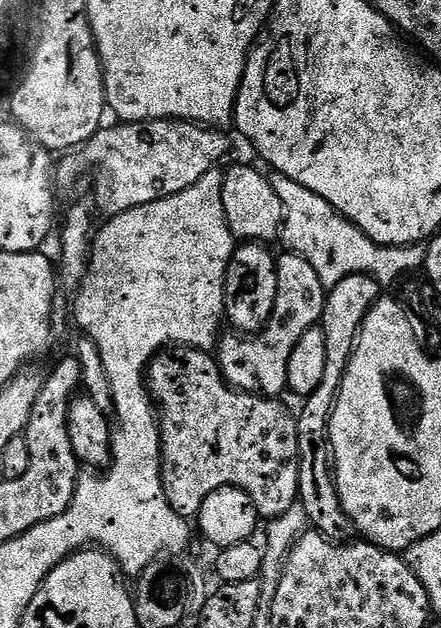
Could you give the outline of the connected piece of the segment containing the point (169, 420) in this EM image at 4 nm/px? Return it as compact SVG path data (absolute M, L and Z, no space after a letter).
M172 346L165 348L152 359L152 363L146 371L146 385L148 393L152 395L152 401L158 407L158 421L160 424L160 463L164 473L164 491L166 500L170 500L170 508L178 512L178 516L189 520L195 519L199 515L202 504L210 492L218 492L218 488L227 486L237 486L240 490L245 490L247 494L259 495L260 477L268 474L268 515L269 519L282 516L290 512L290 508L297 505L300 497L300 453L298 452L298 428L296 427L297 415L292 414L283 406L283 401L275 398L261 398L258 394L247 394L244 390L237 390L235 386L229 386L224 379L224 373L220 370L220 364L209 351L195 350L193 346Z

